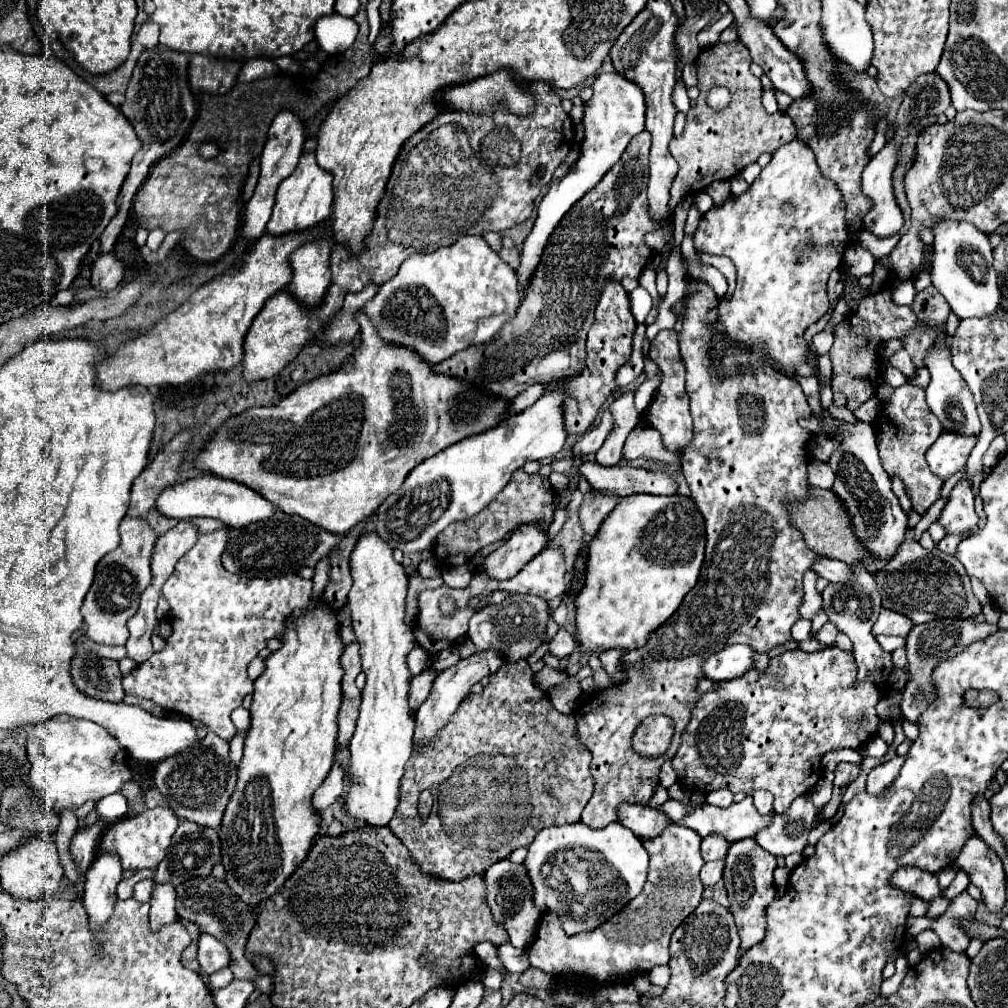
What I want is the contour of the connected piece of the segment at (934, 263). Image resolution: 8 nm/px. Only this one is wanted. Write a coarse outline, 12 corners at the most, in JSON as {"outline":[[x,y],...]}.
{"outline":[[965,221],[933,227],[929,273],[959,319],[1001,301],[989,237]]}

